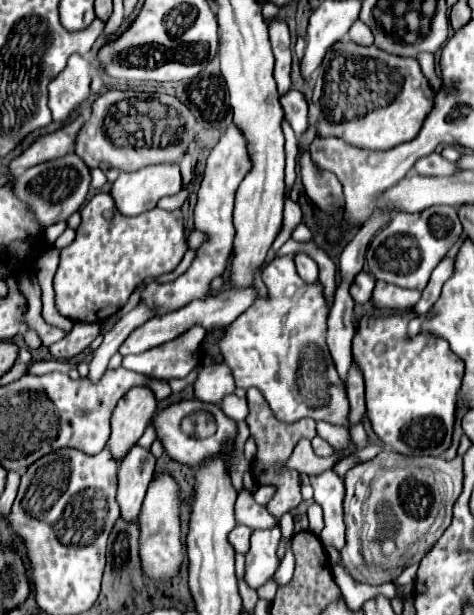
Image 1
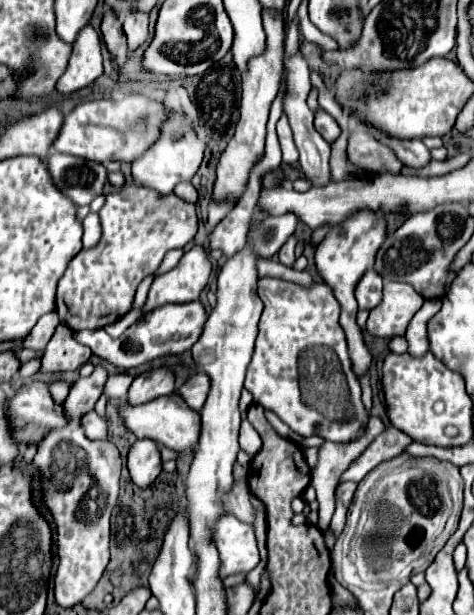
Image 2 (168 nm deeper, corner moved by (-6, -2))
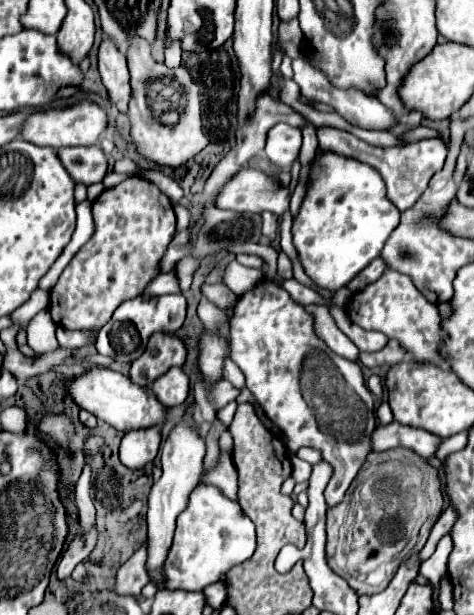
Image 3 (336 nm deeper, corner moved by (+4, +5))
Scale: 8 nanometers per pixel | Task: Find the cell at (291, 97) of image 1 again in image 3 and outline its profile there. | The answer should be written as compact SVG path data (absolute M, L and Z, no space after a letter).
M318 126L316 136L318 136L318 144L322 150L332 150L340 156L356 158L360 162L366 162L374 170L378 170L386 182L388 200L402 212L408 210L420 198L420 194L428 186L428 180L444 166L446 152L448 152L442 138L412 142L412 144L406 144L404 148L376 148L376 146L370 146L370 144L358 140L356 136L352 136L344 130L338 130L334 126Z

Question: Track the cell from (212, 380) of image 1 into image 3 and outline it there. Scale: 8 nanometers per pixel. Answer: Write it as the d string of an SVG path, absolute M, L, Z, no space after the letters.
M172 368L152 384L152 390L162 404L172 408L172 406L182 404L188 398L190 378L186 376L182 368Z

